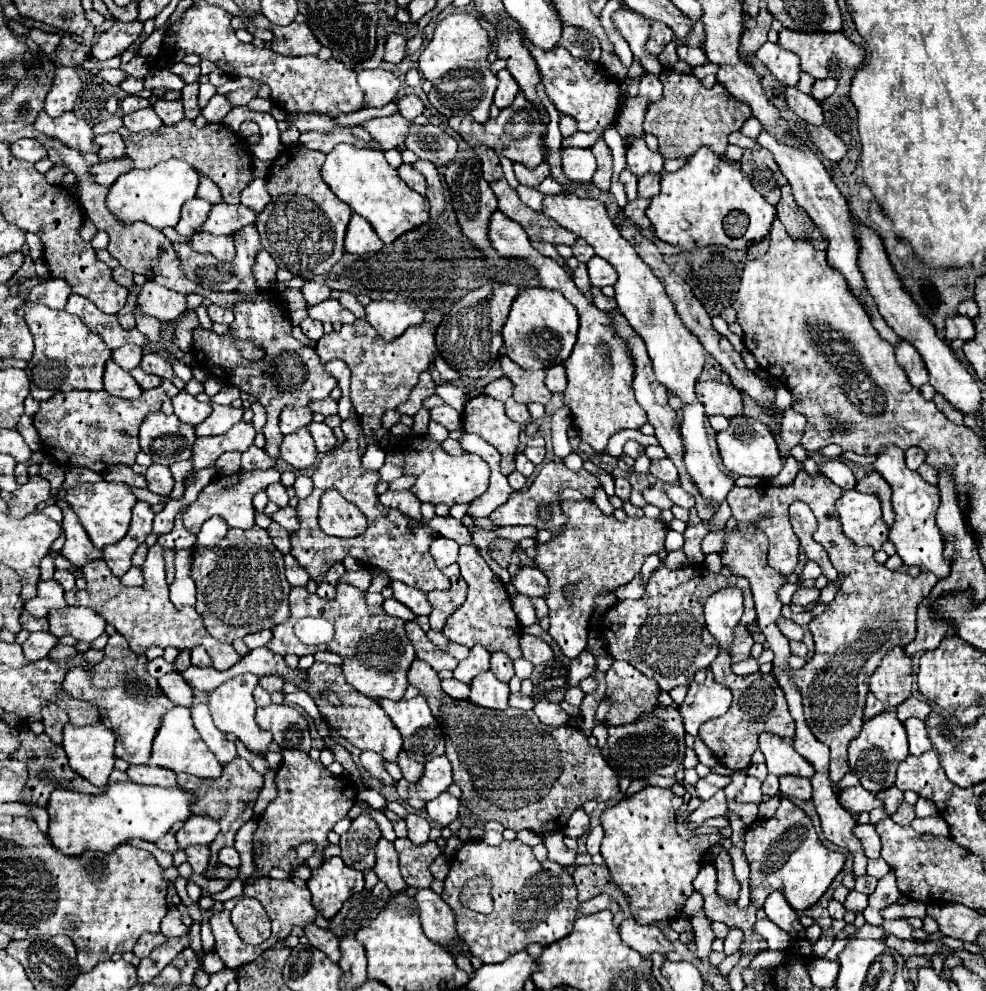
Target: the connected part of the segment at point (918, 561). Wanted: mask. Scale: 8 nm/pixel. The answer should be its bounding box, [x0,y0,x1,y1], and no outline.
[872,446,950,578]

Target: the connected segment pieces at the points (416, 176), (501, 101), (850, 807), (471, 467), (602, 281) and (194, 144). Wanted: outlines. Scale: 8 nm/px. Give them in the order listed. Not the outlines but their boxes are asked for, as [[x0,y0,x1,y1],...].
[[398,164,426,194],[494,70,520,110],[838,786,882,816],[404,436,490,506],[588,256,616,288],[118,120,252,204]]

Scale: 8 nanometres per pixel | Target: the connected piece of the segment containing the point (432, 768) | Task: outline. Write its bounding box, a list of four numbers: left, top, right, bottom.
[396,756,452,810]

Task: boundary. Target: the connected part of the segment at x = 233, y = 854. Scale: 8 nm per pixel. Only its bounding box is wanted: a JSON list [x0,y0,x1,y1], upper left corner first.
[220,848,240,868]

